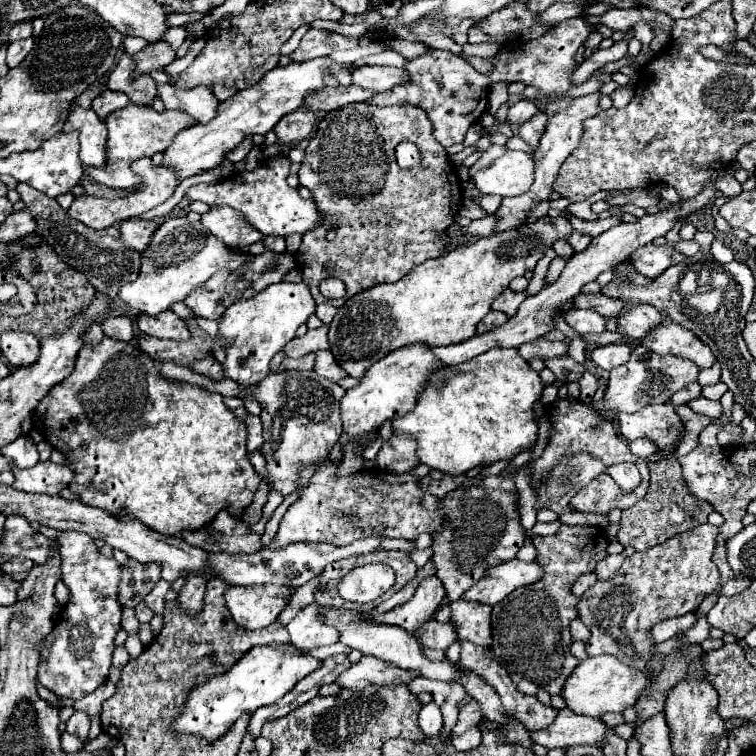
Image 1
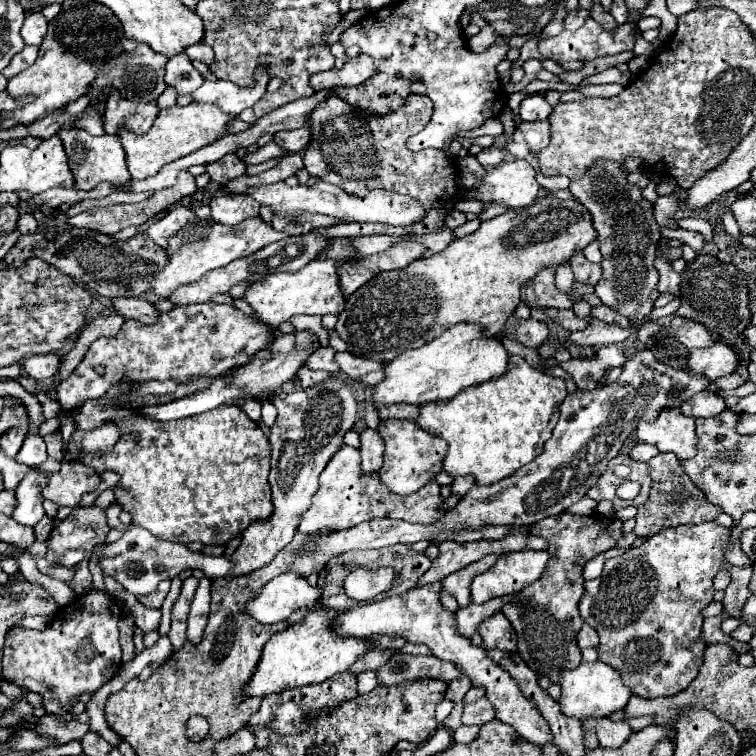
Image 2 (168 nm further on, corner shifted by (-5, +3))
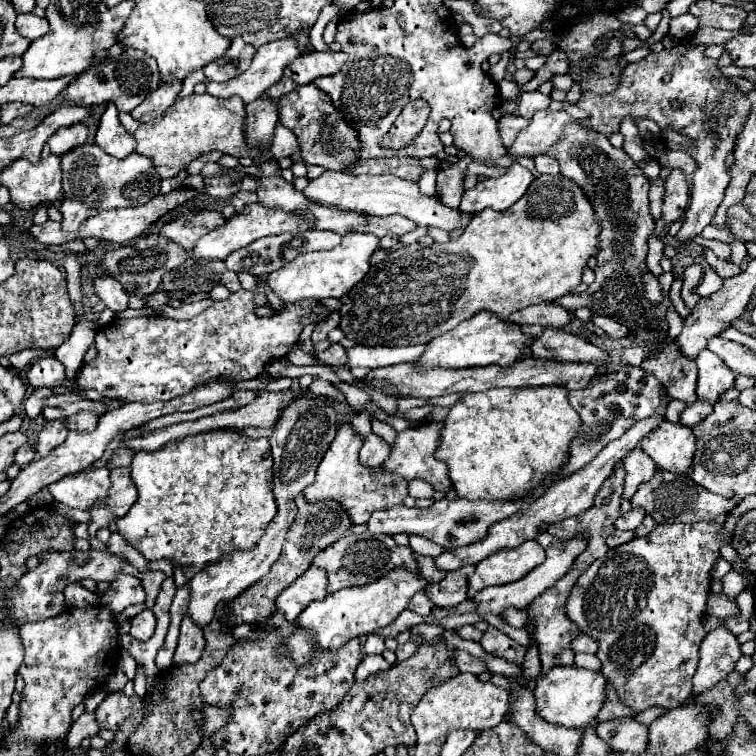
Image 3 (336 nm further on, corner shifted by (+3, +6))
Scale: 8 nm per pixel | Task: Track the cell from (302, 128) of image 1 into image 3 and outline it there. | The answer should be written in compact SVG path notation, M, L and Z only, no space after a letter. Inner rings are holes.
M276 125L276 133L274 139L270 143L270 157L278 159L278 157L290 157L298 151L298 141L296 135L284 127L284 125Z

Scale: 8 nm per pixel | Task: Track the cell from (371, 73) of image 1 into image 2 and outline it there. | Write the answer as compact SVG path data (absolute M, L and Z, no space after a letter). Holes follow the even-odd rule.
M360 54L352 60L348 60L340 70L332 68L332 70L326 70L326 72L312 74L310 86L316 92L332 88L332 86L358 86L364 80L368 80L374 72L376 72L376 66L372 64L372 58Z

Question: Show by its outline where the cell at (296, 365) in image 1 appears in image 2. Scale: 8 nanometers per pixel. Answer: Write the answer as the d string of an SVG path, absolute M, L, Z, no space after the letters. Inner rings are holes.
M330 346L316 350L307 358L305 366L311 370L324 370L329 374L339 371L337 363L334 362L334 348Z

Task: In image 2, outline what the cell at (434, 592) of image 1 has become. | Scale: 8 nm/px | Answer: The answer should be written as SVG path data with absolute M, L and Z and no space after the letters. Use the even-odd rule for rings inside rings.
M440 582L426 584L420 588L412 588L398 596L388 596L380 602L372 602L372 604L346 610L338 614L336 630L342 636L374 638L374 636L388 634L388 636L402 636L408 642L426 644L432 650L432 654L438 656L440 660L448 660L464 668L466 676L472 678L474 686L486 688L486 698L494 704L498 720L502 720L504 724L510 724L530 744L536 744L540 748L546 744L552 744L552 732L548 728L548 722L540 716L540 712L536 712L536 704L530 704L530 700L520 692L518 684L512 682L512 676L508 676L508 672L502 672L502 668L494 660L484 656L484 650L480 646L474 646L470 638L460 636L460 632L456 632L454 612L446 610L440 604L440 596L438 596L440 588L442 588Z

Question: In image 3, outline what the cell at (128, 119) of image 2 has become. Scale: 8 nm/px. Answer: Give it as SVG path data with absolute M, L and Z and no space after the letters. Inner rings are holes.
M108 103L106 111L100 119L96 143L100 145L100 149L104 149L108 155L114 155L114 157L126 157L128 153L132 153L136 149L134 135L130 135L122 127L122 123L118 119L118 109L112 103Z

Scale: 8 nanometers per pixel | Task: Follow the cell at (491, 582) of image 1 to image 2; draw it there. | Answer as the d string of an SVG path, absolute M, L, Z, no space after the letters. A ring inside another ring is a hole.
M520 550L500 556L490 570L472 580L472 602L484 604L492 598L524 590L542 576L548 558L546 550Z

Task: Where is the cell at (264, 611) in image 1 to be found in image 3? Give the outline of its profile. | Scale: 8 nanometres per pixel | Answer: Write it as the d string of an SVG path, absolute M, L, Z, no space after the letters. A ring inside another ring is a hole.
M308 567L290 587L276 597L276 611L280 611L286 621L296 621L296 617L302 613L302 609L316 601L326 597L326 573L320 567Z

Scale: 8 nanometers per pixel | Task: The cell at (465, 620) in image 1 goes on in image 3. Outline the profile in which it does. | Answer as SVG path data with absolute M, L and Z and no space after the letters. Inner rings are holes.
M488 627L488 629L482 633L480 645L484 647L486 653L504 657L504 659L514 661L514 663L518 663L518 665L522 665L524 655L526 655L526 649L524 649L524 647L520 647L514 639L510 639L508 635L504 635L504 633L502 633L500 629L496 629L496 627Z

